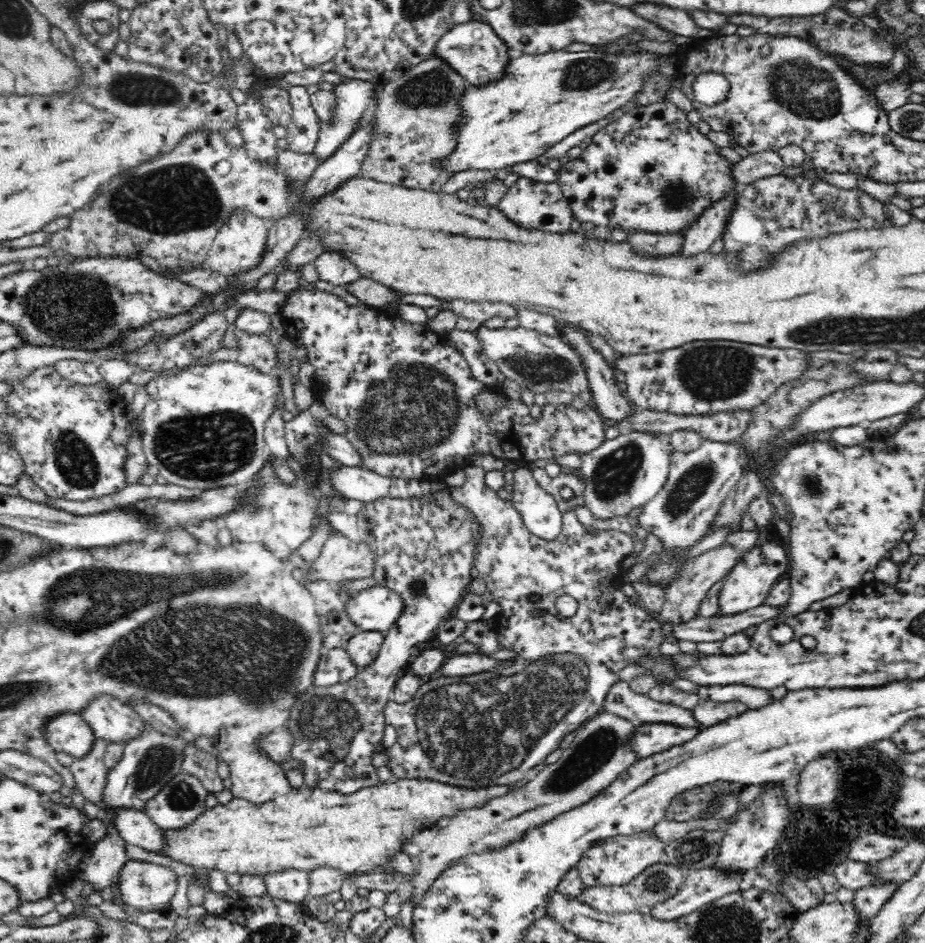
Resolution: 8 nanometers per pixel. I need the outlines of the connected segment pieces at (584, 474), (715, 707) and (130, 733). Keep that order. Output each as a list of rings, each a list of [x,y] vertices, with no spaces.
[[[622,432],[617,438],[606,439],[590,454],[581,456],[581,470],[577,474],[584,483],[586,508],[602,520],[627,516],[634,508],[642,508],[664,486],[670,456],[667,445],[650,433]]]
[[[700,698],[700,702],[693,708],[693,714],[700,725],[711,727],[724,722],[726,718],[740,716],[748,709],[746,704],[740,701],[716,702]]]
[[[108,695],[96,697],[80,715],[98,739],[110,743],[125,744],[140,736],[146,726],[133,708]]]

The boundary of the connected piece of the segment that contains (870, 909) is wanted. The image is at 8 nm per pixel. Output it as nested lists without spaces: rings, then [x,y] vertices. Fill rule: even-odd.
[[[892,881],[892,884],[878,884],[878,886],[864,887],[855,892],[853,903],[863,920],[859,927],[867,926],[867,921],[873,916],[878,914],[878,911],[882,908],[888,899],[900,884],[896,884]]]

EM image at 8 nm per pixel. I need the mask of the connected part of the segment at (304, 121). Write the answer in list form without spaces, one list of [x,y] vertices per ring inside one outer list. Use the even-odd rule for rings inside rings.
[[[293,86],[287,90],[290,95],[290,124],[285,126],[287,142],[292,151],[313,152],[319,138],[321,125],[311,105],[305,86]]]

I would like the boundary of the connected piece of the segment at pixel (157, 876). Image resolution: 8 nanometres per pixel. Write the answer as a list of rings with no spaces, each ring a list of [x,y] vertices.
[[[130,858],[119,874],[125,907],[142,913],[169,908],[179,878],[170,868]]]

